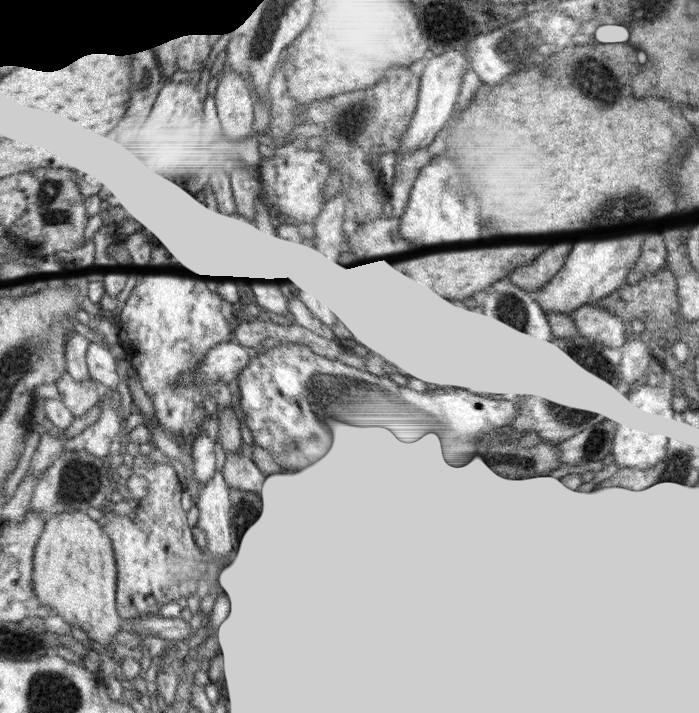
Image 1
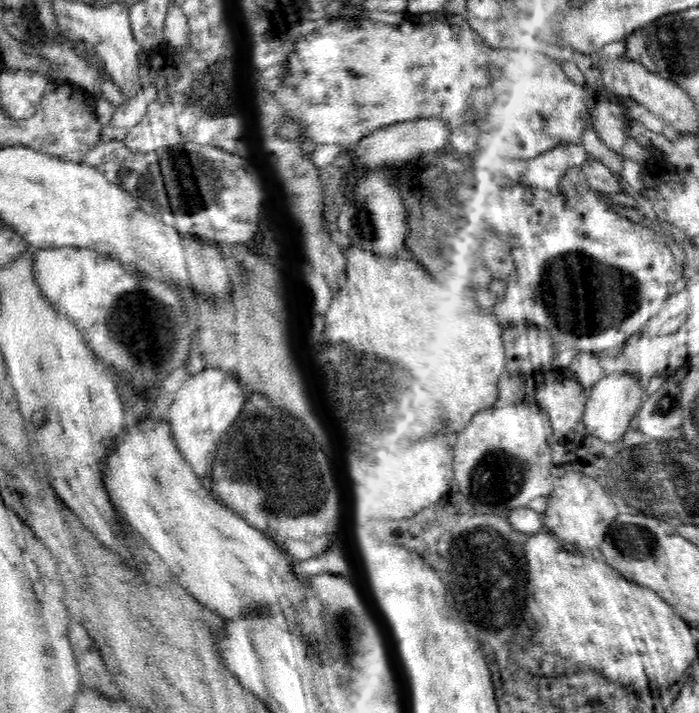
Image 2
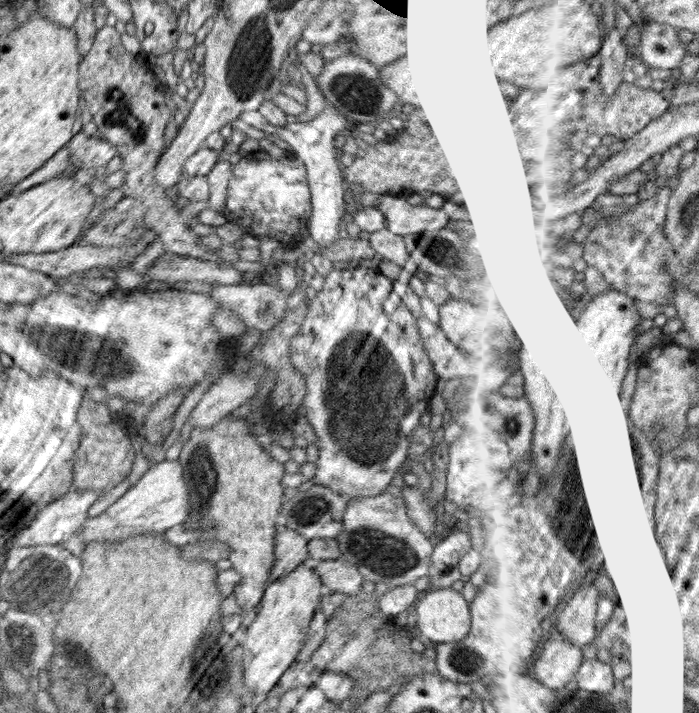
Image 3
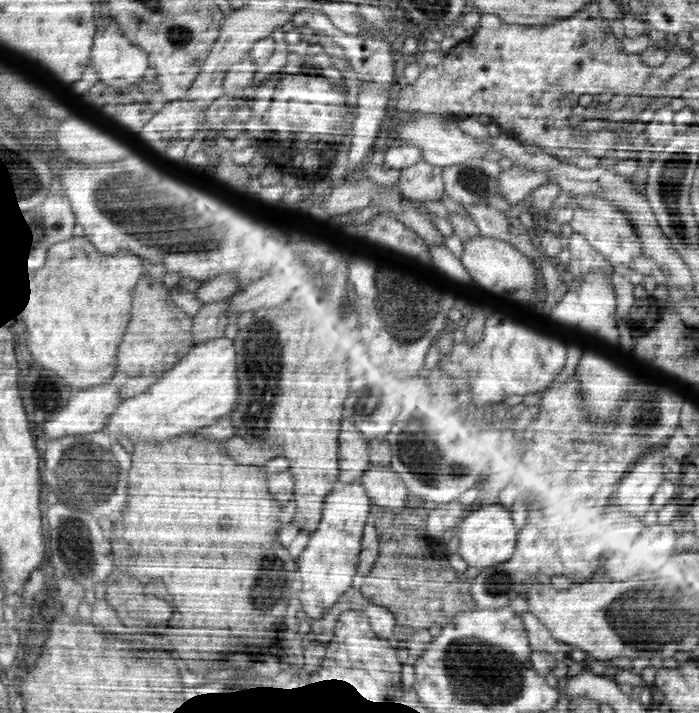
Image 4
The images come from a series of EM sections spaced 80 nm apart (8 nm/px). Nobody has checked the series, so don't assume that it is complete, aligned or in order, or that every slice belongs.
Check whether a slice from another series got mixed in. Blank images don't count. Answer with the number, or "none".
2

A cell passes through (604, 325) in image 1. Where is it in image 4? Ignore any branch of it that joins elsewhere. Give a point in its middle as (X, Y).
(385, 490)

